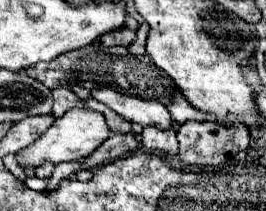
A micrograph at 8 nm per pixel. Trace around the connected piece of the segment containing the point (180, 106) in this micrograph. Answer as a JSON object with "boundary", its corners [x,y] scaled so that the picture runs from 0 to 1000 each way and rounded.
{"boundary":[[[665,441],[658,469],[643,479],[635,536],[650,545],[650,564],[665,583],[688,583],[688,573],[771,573],[778,564],[778,536],[718,507],[718,488],[703,488],[703,469],[680,441]]]}

